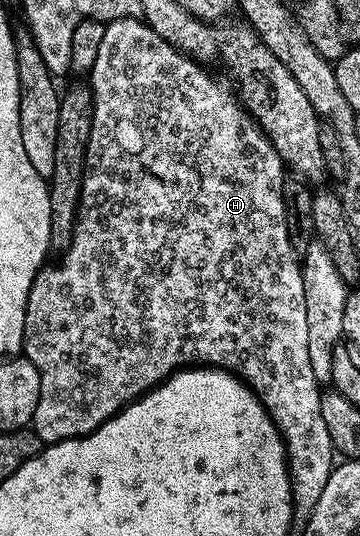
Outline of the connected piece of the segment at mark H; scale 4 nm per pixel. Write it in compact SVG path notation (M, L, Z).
M140 17L117 18L106 25L99 56L95 56L95 64L87 75L88 85L93 92L93 123L73 239L68 250L60 255L61 263L58 266L46 264L41 267L27 296L23 354L31 360L31 364L35 364L41 385L31 428L45 444L82 438L118 414L130 402L137 401L142 394L164 382L170 374L190 366L215 366L228 370L257 393L258 400L265 405L265 411L273 418L273 423L285 439L289 480L293 483L293 508L296 517L305 520L313 513L315 504L319 504L323 488L327 488L327 480L335 465L335 451L331 432L327 432L327 424L323 424L323 390L311 368L311 356L307 353L307 300L303 300L299 254L287 236L287 216L283 212L281 195L283 163L269 139L241 105L236 93L197 66L200 65L194 59L167 44L167 40L163 40L163 36L155 33Z

